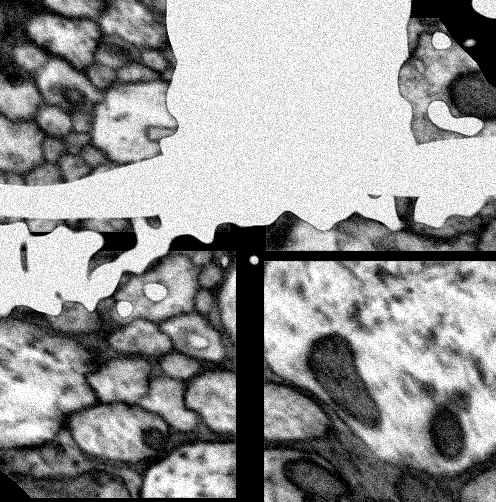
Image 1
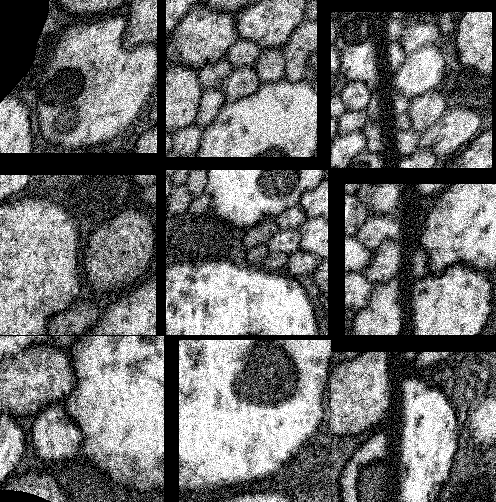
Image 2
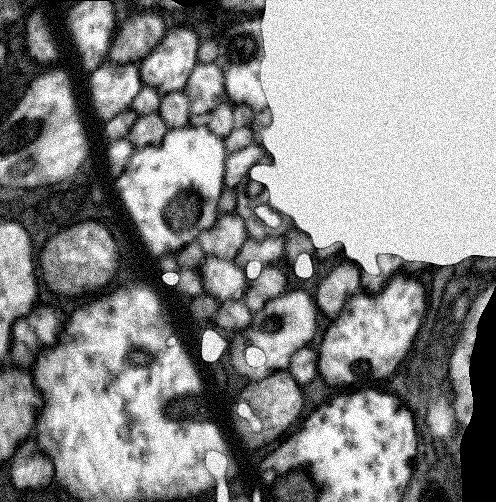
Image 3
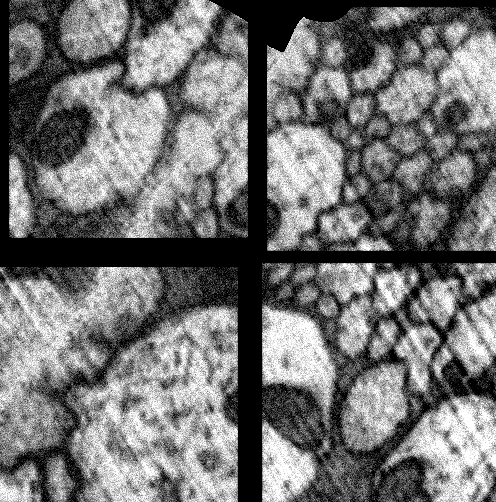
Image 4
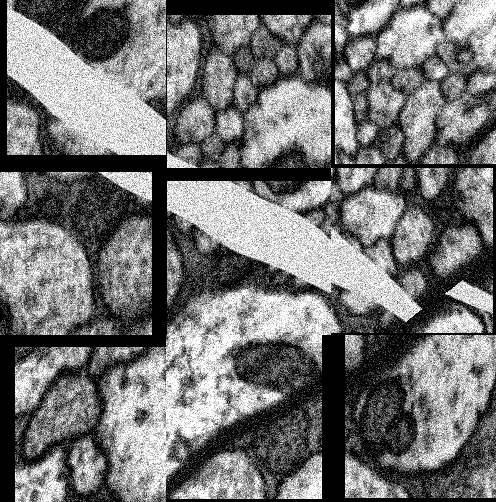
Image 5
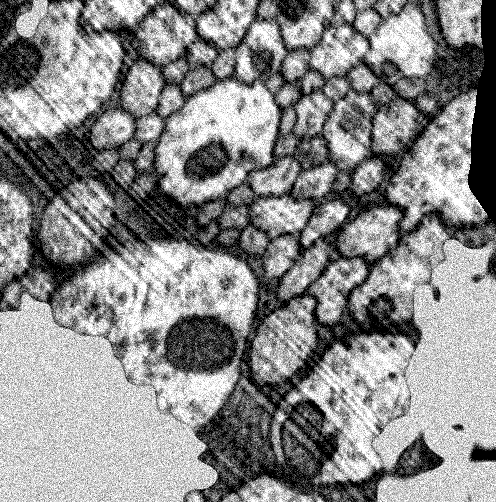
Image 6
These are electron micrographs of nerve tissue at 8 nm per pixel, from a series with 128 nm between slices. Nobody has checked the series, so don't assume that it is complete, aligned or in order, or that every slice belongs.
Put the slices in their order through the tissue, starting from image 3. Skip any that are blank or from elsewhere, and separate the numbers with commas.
3, 2, 6, 5, 4, 1

